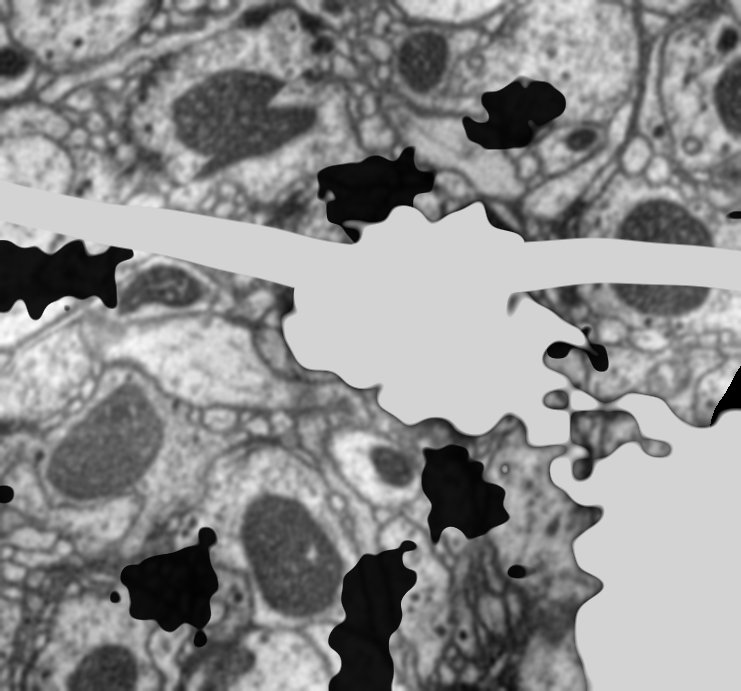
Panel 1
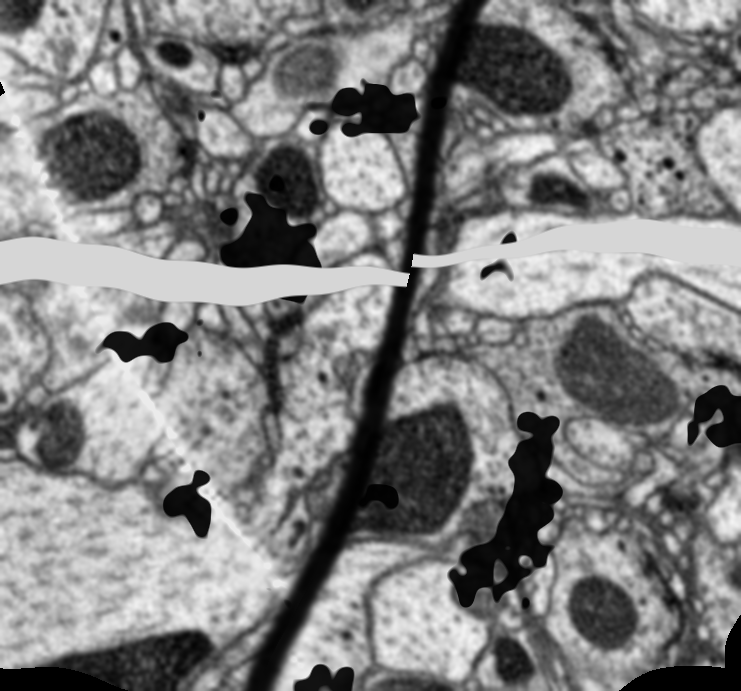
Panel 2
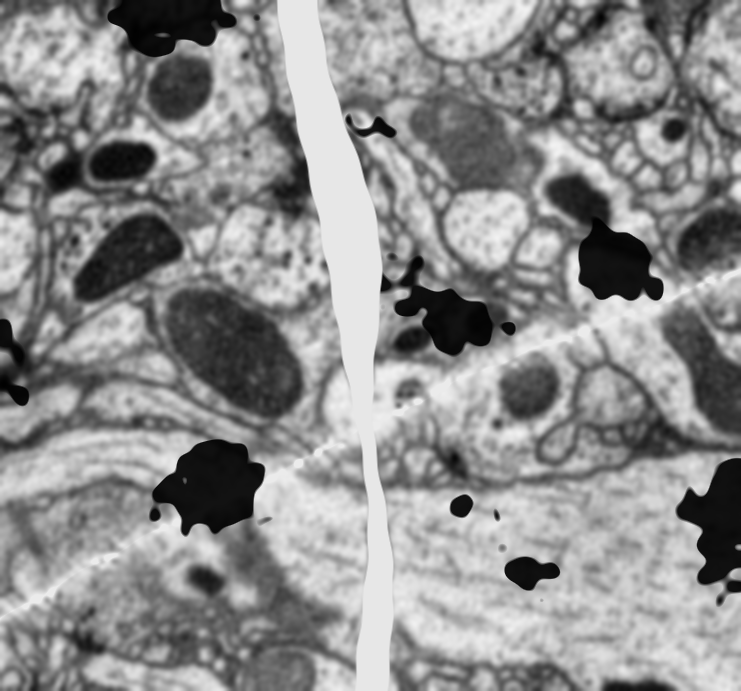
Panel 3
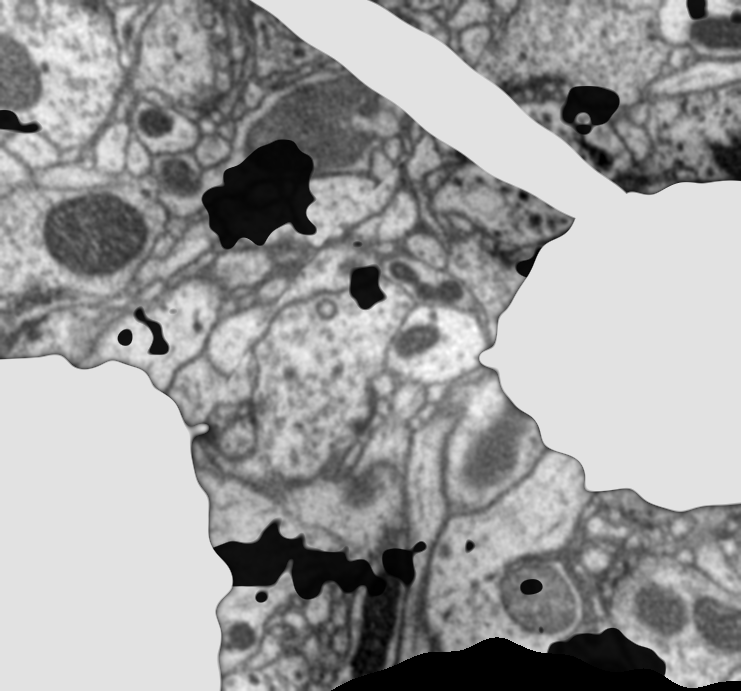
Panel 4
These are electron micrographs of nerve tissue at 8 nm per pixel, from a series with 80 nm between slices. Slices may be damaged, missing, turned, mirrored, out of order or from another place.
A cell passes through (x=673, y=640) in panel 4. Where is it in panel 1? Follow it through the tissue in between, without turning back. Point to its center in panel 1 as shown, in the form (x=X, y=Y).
(x=94, y=659)

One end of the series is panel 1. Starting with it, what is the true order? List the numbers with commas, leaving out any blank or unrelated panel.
1, 2, 4, 3

